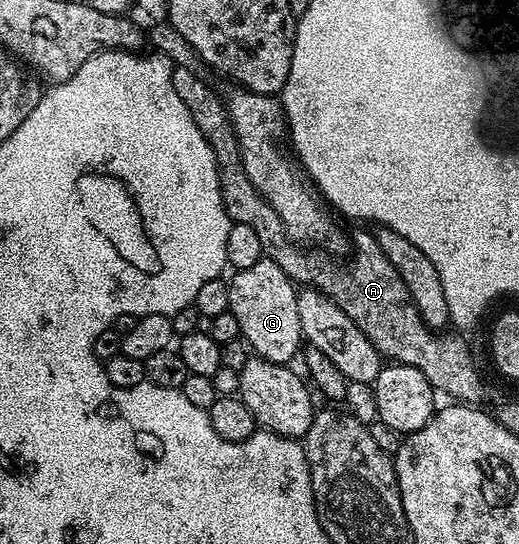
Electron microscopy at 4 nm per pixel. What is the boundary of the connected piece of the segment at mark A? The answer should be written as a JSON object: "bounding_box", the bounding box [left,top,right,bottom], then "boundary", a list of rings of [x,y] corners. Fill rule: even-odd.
{"bounding_box":[169,65,485,405],"boundary":[[[177,65],[172,68],[169,80],[171,81],[171,85],[175,89],[175,93],[179,93],[179,101],[183,101],[183,105],[187,105],[187,113],[191,115],[191,121],[195,123],[197,128],[199,129],[199,133],[203,135],[205,140],[209,142],[211,145],[211,149],[213,150],[213,159],[217,162],[217,177],[219,179],[219,185],[221,187],[221,201],[225,206],[225,212],[229,215],[230,220],[235,223],[242,223],[243,225],[251,225],[251,229],[255,229],[256,236],[259,237],[259,241],[261,242],[261,250],[264,252],[268,258],[274,259],[276,263],[279,265],[279,269],[283,269],[283,273],[287,273],[290,279],[293,280],[294,284],[297,285],[308,285],[312,290],[319,291],[321,294],[327,296],[331,302],[335,305],[339,305],[339,309],[343,309],[343,313],[347,313],[347,317],[351,317],[351,321],[353,324],[357,326],[358,329],[367,337],[367,341],[371,341],[371,345],[375,348],[379,354],[382,355],[386,360],[392,361],[394,363],[402,363],[403,365],[411,365],[415,369],[419,369],[419,373],[423,373],[423,377],[427,377],[427,381],[430,385],[433,386],[438,392],[441,391],[445,395],[450,395],[450,400],[460,401],[465,405],[477,405],[480,404],[480,399],[485,395],[485,383],[481,380],[481,375],[477,372],[477,363],[473,360],[473,355],[469,352],[469,347],[464,343],[463,340],[460,339],[457,335],[445,335],[449,333],[442,333],[440,330],[434,329],[432,327],[428,327],[425,322],[421,320],[421,314],[417,312],[415,309],[415,305],[409,300],[409,290],[407,289],[407,285],[403,285],[403,281],[399,277],[399,273],[395,269],[395,265],[391,265],[391,261],[387,261],[387,257],[383,257],[383,249],[379,249],[379,245],[377,244],[377,239],[374,238],[372,232],[370,230],[366,231],[357,231],[353,235],[353,260],[350,263],[345,263],[340,267],[337,263],[332,263],[331,260],[325,256],[325,253],[322,253],[317,249],[298,249],[296,246],[291,245],[290,240],[287,238],[285,233],[285,227],[281,224],[281,219],[275,213],[275,209],[271,209],[271,205],[264,199],[260,193],[255,189],[253,185],[251,185],[251,181],[247,177],[247,173],[243,169],[243,165],[241,164],[241,150],[237,148],[237,139],[233,136],[233,126],[229,123],[229,117],[227,114],[227,107],[224,102],[221,103],[217,100],[217,95],[212,91],[211,88],[208,87],[207,84],[204,83],[203,80],[200,79],[199,76],[193,72],[194,68],[189,65]]]}

